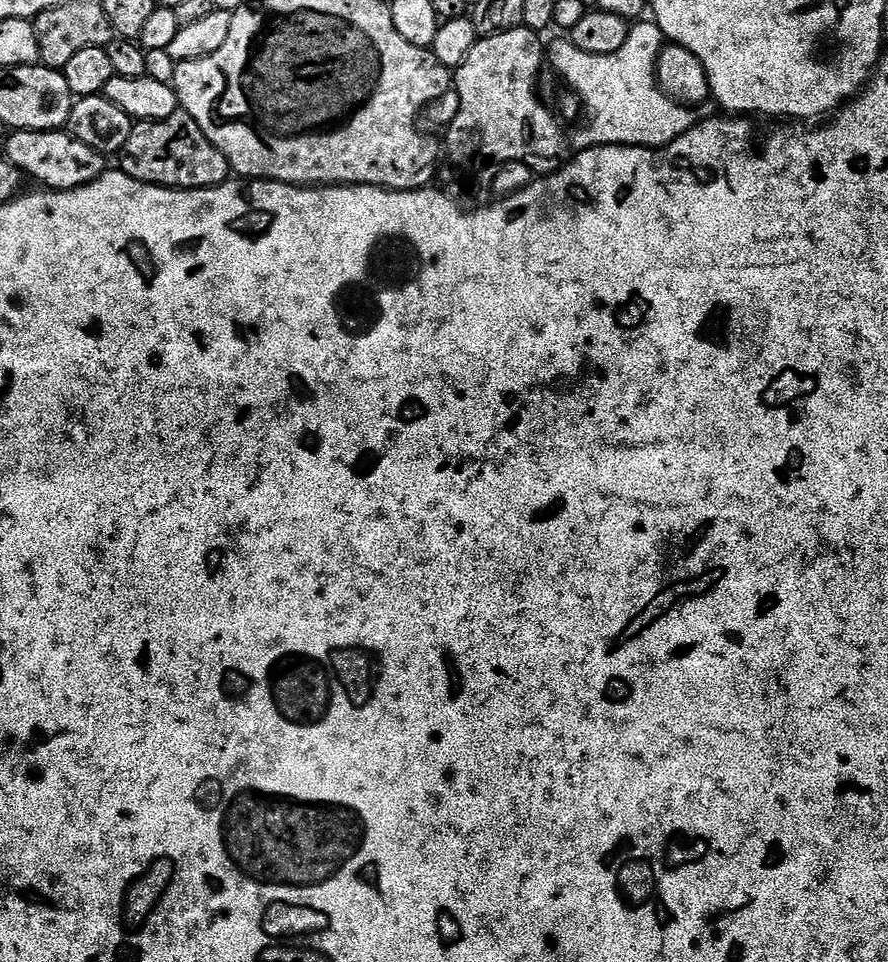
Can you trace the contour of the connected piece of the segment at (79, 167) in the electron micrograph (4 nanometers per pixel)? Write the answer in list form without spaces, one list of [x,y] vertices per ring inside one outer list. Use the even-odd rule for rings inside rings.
[[[21,128],[11,133],[12,137],[4,144],[3,159],[8,160],[25,176],[33,176],[37,180],[37,185],[53,192],[69,192],[75,188],[86,186],[90,182],[97,180],[106,170],[106,158],[86,142],[78,142],[72,133],[67,130],[57,130],[55,132],[43,132],[42,130],[26,130]]]

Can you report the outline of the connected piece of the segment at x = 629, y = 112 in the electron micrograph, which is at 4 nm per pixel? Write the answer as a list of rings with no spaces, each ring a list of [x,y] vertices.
[[[632,28],[628,31],[624,45],[612,54],[589,54],[578,49],[578,46],[574,46],[571,39],[568,38],[564,38],[561,44],[549,45],[549,67],[552,66],[572,86],[571,91],[580,99],[584,121],[586,120],[584,126],[570,134],[568,142],[573,151],[584,151],[602,145],[636,147],[636,140],[628,140],[628,138],[634,132],[634,124],[644,124],[644,122],[636,122],[636,120],[646,120],[646,112],[644,112],[644,116],[640,114],[640,110],[646,110],[646,82],[650,82],[650,86],[648,86],[652,90],[650,94],[654,94],[654,96],[663,94],[656,80],[656,65],[652,63],[652,53],[650,54],[649,48],[651,40],[650,31],[636,32],[636,29]]]

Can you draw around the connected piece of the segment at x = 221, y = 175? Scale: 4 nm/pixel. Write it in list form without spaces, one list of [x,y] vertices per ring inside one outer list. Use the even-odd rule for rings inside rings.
[[[183,110],[170,114],[170,118],[133,123],[132,133],[119,160],[119,171],[138,182],[156,184],[159,188],[213,188],[223,184],[230,176],[226,158],[210,142],[210,138],[202,134],[198,122],[194,122],[194,118],[190,118],[190,114]]]

